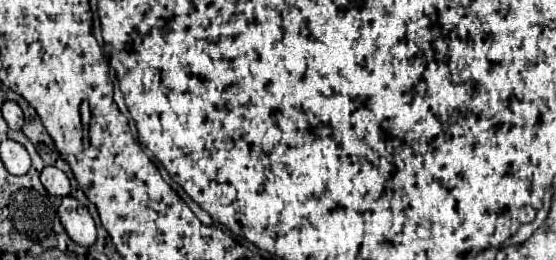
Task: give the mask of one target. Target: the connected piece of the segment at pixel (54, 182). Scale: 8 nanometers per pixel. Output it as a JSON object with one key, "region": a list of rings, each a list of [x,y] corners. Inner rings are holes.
{"region":[[[45,167],[41,171],[41,183],[55,197],[65,197],[71,191],[67,175],[61,169],[57,169],[57,167]]]}

